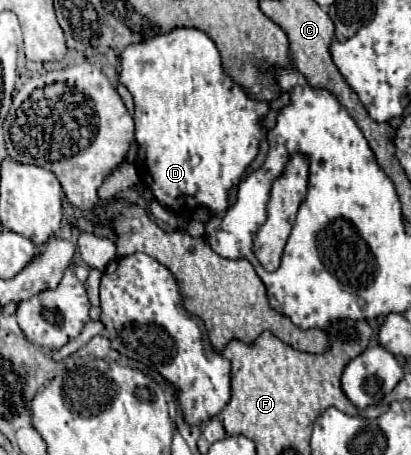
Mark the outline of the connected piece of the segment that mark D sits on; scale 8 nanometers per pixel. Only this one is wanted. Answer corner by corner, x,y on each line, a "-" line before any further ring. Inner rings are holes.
177,28
169,34
159,34
147,42
125,48
121,54
119,82
125,84
133,96
135,141
145,154
145,168
151,176
147,184
157,202
171,210
179,206
185,216
195,208
207,208
217,218
225,216
229,190
241,182
241,176
259,154
261,140
267,138
261,118
269,112
269,104
247,96
225,72
213,40
195,28

